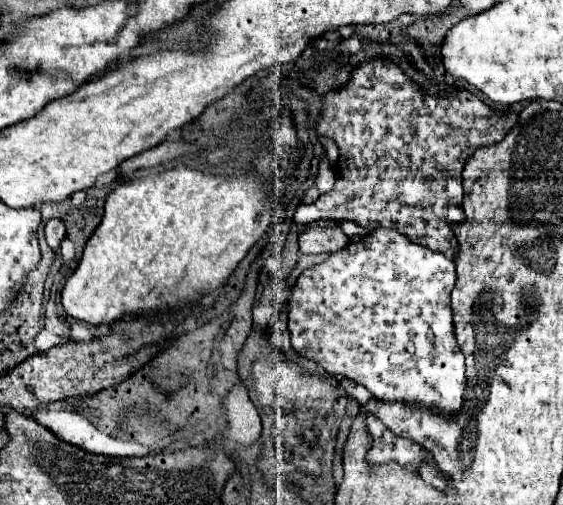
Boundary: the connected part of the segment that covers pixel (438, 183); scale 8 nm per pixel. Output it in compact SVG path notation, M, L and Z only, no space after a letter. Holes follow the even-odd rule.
M370 59L364 61L358 69L354 69L350 81L342 85L338 91L324 95L322 107L322 121L318 123L316 131L334 139L338 143L338 167L336 167L336 185L330 193L320 195L320 199L312 205L298 205L294 213L294 223L310 223L316 219L352 219L354 223L364 229L374 227L394 227L404 233L410 241L430 247L436 253L444 253L448 259L456 253L456 237L450 229L452 221L462 221L462 167L464 161L482 145L494 145L504 139L504 135L516 125L514 113L494 111L486 103L482 103L476 95L468 91L460 91L450 97L438 99L436 109L428 109L424 105L424 97L418 93L418 87L410 83L404 73L390 61ZM402 187L430 187L430 195L414 195L410 201L414 209L408 215L392 215L388 219L370 221L370 203L382 209L388 205Z

